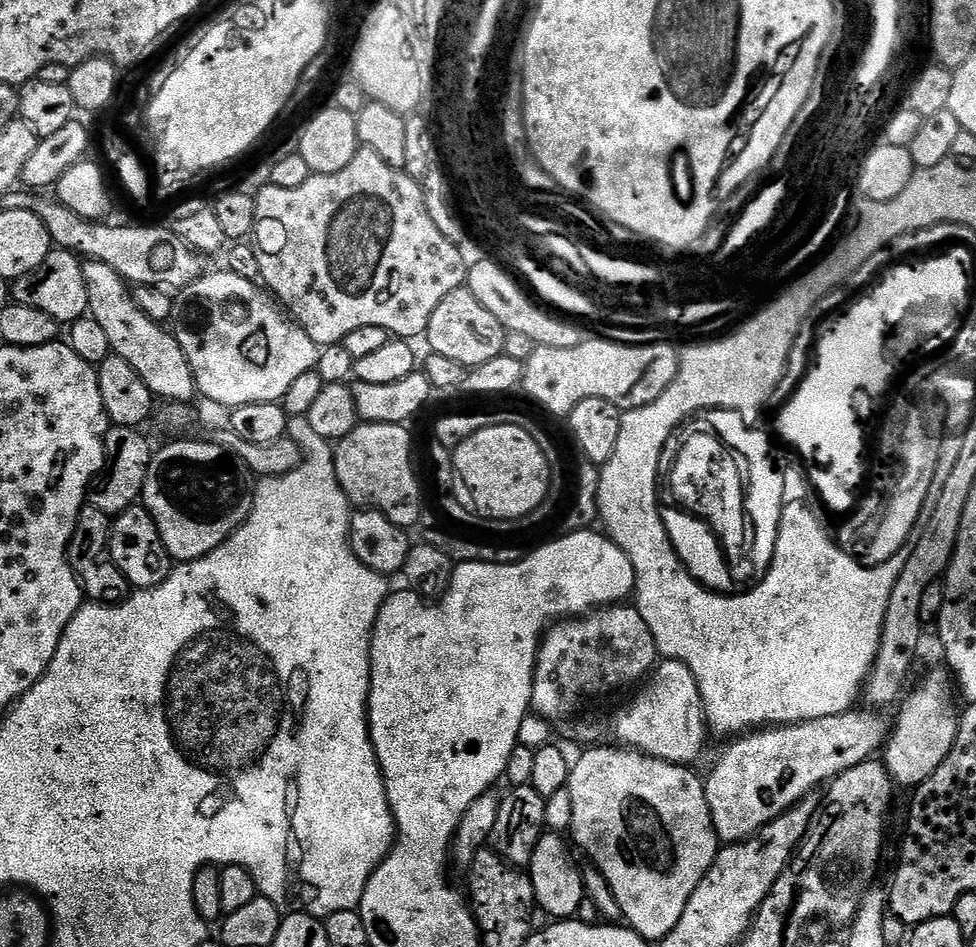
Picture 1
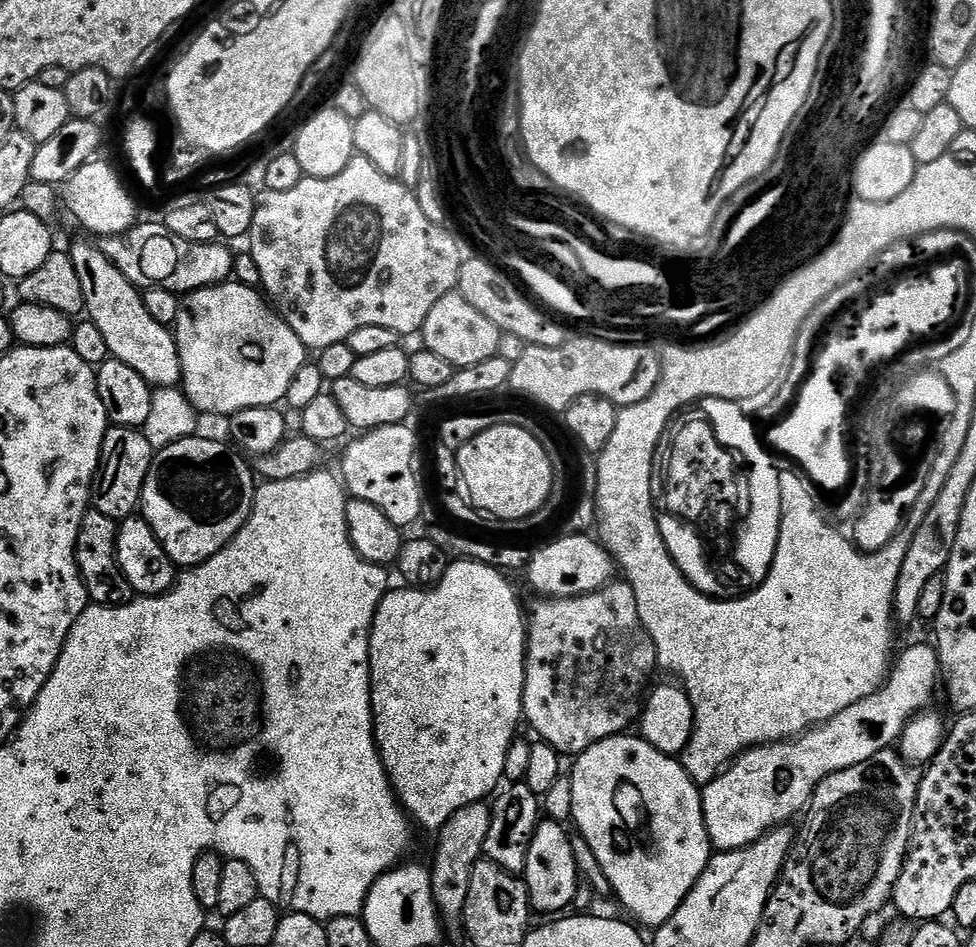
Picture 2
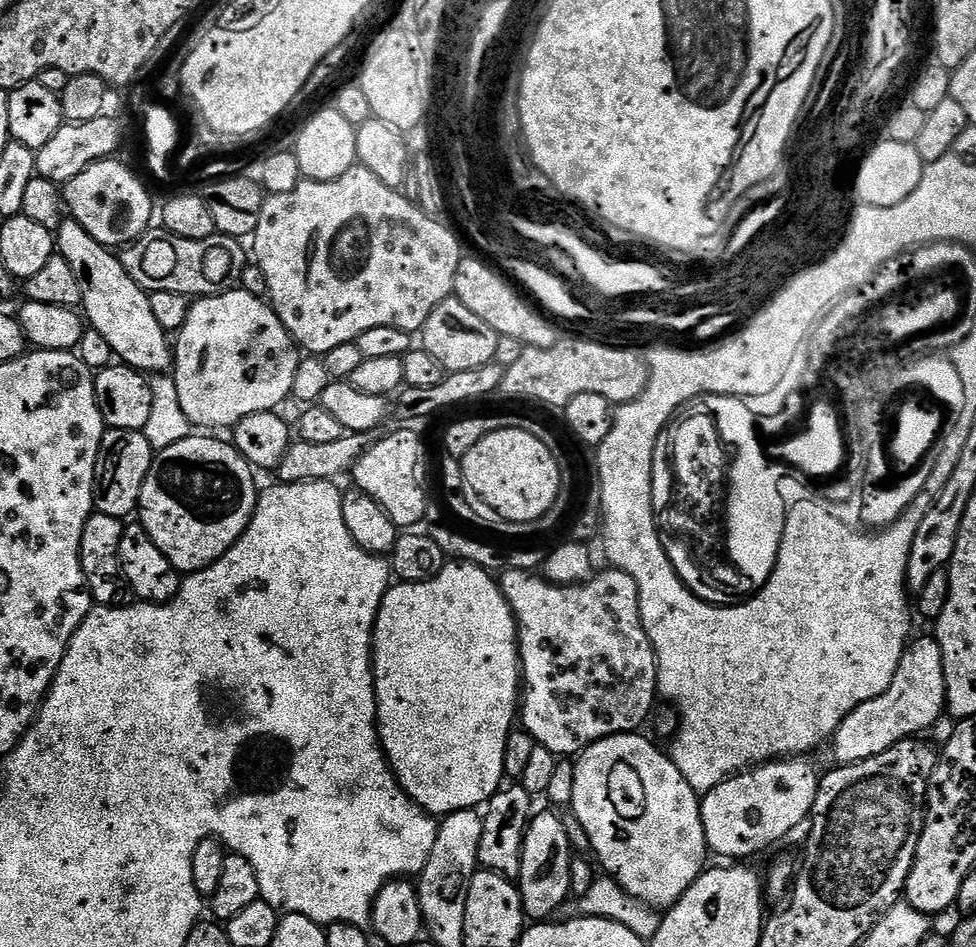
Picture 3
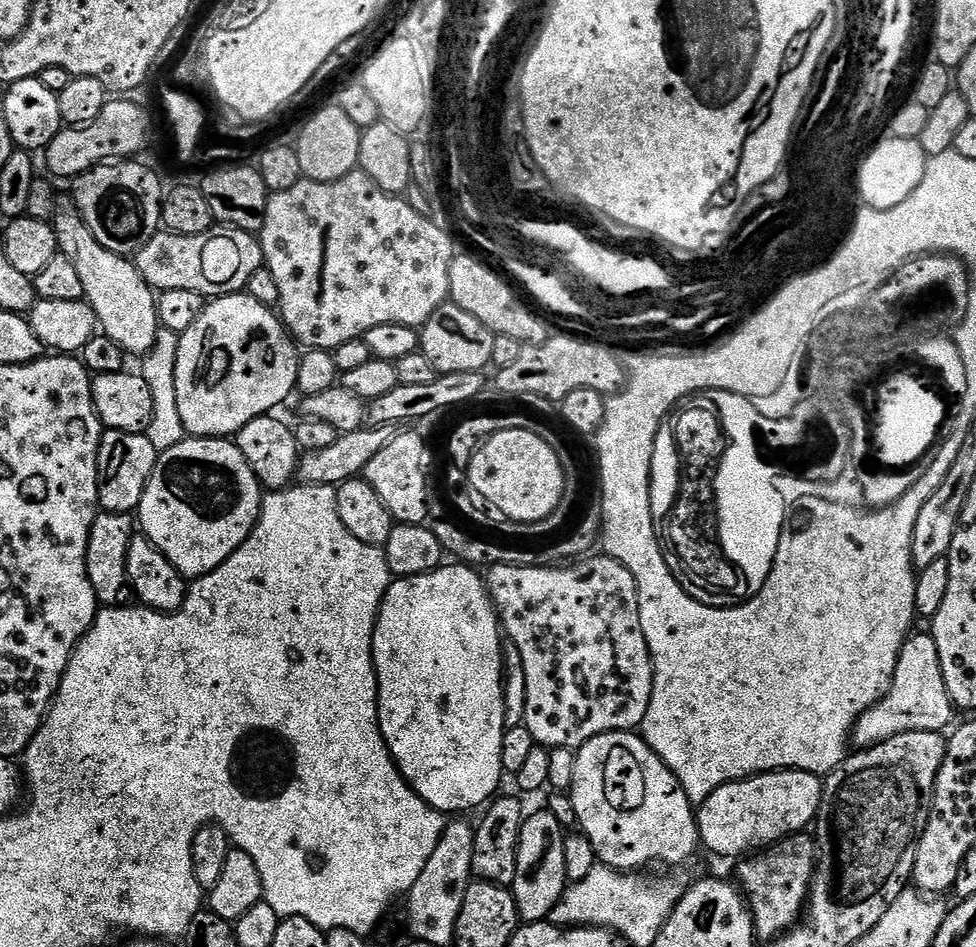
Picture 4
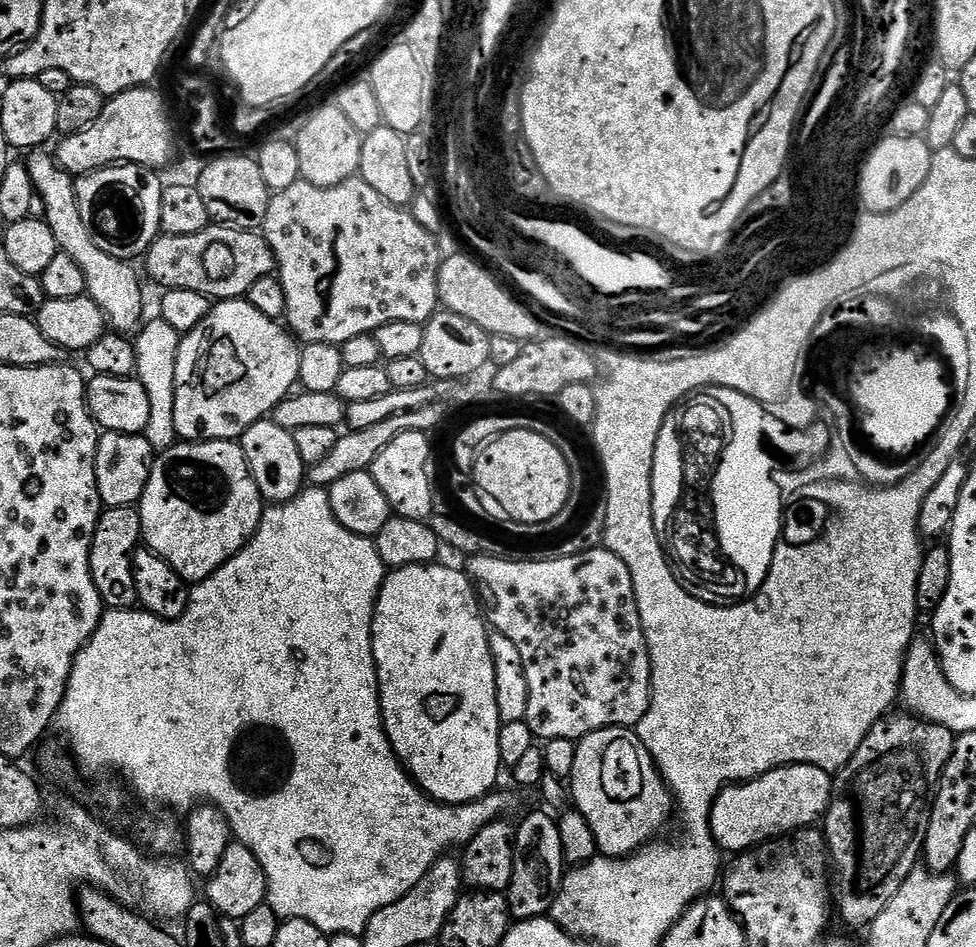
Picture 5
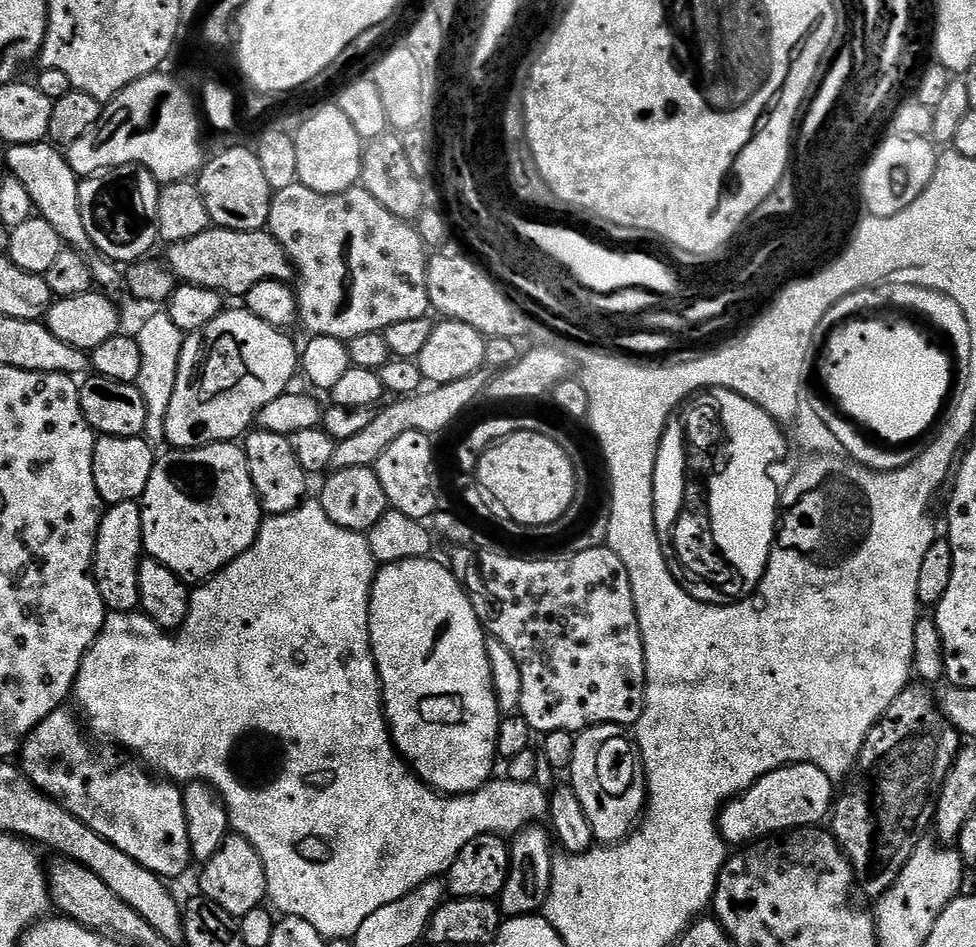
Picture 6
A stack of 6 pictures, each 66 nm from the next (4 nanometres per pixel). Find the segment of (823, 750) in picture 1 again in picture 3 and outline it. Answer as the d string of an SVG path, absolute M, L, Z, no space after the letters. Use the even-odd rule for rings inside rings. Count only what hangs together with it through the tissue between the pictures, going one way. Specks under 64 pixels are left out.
M931 635L921 640L913 639L902 654L902 662L898 662L898 670L894 674L894 682L878 698L870 698L870 702L862 702L838 726L830 741L830 749L836 755L835 763L853 764L866 758L874 758L874 754L882 754L882 750L890 750L898 742L919 737L920 732L932 728L946 712L946 693L944 691L944 663L939 642ZM781 758L765 762L751 770L729 776L714 790L703 793L700 802L702 826L706 830L706 842L709 853L729 856L729 861L740 862L743 856L756 856L767 850L771 844L784 840L800 823L807 821L812 814L816 801L816 791L820 785L820 776L804 758Z

